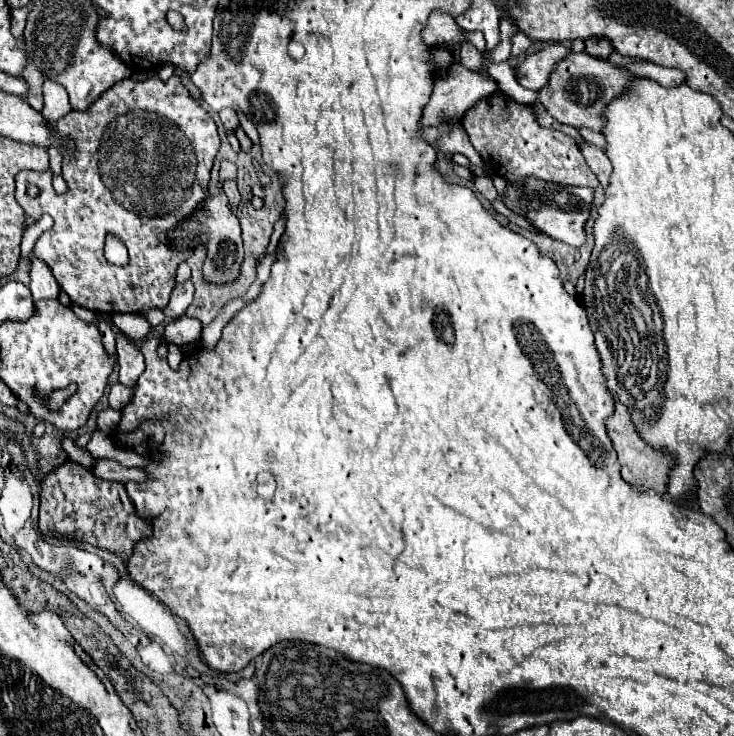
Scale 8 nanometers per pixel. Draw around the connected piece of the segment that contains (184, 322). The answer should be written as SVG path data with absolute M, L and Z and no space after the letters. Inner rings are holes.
M180 316L174 322L166 324L164 330L164 338L168 344L176 344L176 346L184 346L184 344L192 344L196 340L200 340L202 334L202 324L196 318L188 318L188 316Z

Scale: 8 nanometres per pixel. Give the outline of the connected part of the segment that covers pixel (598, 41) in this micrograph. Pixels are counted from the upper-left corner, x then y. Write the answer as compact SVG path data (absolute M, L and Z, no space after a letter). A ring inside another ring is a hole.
M588 38L588 40L584 40L584 46L590 56L602 58L602 60L606 60L614 52L614 48L610 46L610 42L606 38Z

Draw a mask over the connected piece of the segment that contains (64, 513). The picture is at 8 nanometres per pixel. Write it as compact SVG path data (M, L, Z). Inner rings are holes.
M66 460L48 472L40 482L40 514L38 528L42 534L72 536L78 542L88 542L96 548L130 558L134 544L152 536L150 518L140 518L130 502L124 484L94 478L88 468Z

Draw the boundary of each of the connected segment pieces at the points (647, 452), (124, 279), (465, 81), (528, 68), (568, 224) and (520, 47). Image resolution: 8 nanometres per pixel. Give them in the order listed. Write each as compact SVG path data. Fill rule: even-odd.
M616 402L616 412L614 412L614 416L608 418L606 426L608 426L608 434L614 442L614 448L618 452L618 460L622 464L622 478L626 482L630 482L632 486L638 486L638 490L654 490L656 494L666 494L668 474L672 470L672 456L652 448L650 444L646 444L642 440L626 406L622 406L620 402Z
M176 74L166 82L158 76L150 76L146 80L124 78L94 100L88 110L70 110L58 120L56 130L62 138L70 138L70 142L74 142L74 158L62 166L68 190L64 194L54 192L50 169L44 172L22 170L16 176L16 200L24 208L26 216L40 220L42 214L50 214L54 218L54 226L38 238L34 254L50 266L60 288L78 306L102 314L142 314L144 310L164 308L176 284L174 278L178 264L194 252L192 246L176 250L168 240L168 232L178 222L184 222L208 196L210 170L220 148L220 136L212 116L196 98L190 96ZM28 184L36 184L40 188L38 198L30 198L26 194ZM108 232L116 234L126 244L128 264L116 266L104 258L104 234Z
M460 62L452 64L450 68L442 70L442 74L438 74L434 78L434 90L430 94L430 102L422 108L422 118L420 118L420 124L422 126L438 126L444 118L450 118L450 120L460 120L462 114L472 106L476 104L478 100L490 96L492 92L496 90L496 82L492 78L484 78L482 74L476 74L476 72L470 72L468 68L464 68Z
M548 44L546 48L528 54L516 68L518 84L538 92L542 86L546 86L550 72L568 52L570 50L564 48L562 44Z
M524 178L520 182L506 180L506 190L502 202L514 212L524 216L536 230L548 234L554 240L566 242L570 246L582 246L586 240L584 222L588 220L590 204L594 190L592 188L570 188L554 182L542 182L538 178Z
M516 32L516 34L512 34L512 56L518 56L518 54L526 54L532 46L534 46L534 42L528 38L528 36L524 36L522 32Z

